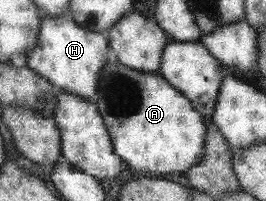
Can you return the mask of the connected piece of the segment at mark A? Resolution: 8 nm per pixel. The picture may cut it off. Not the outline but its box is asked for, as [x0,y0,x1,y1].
[94,60,206,177]

